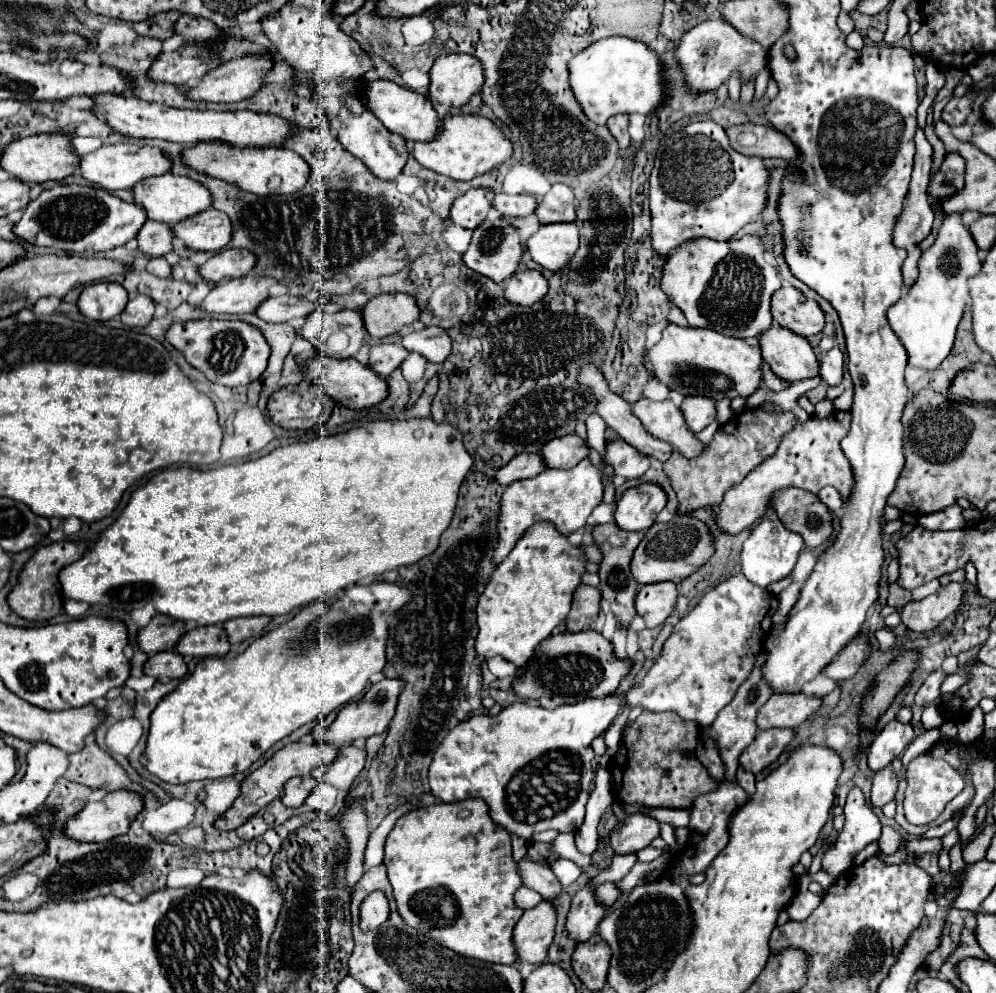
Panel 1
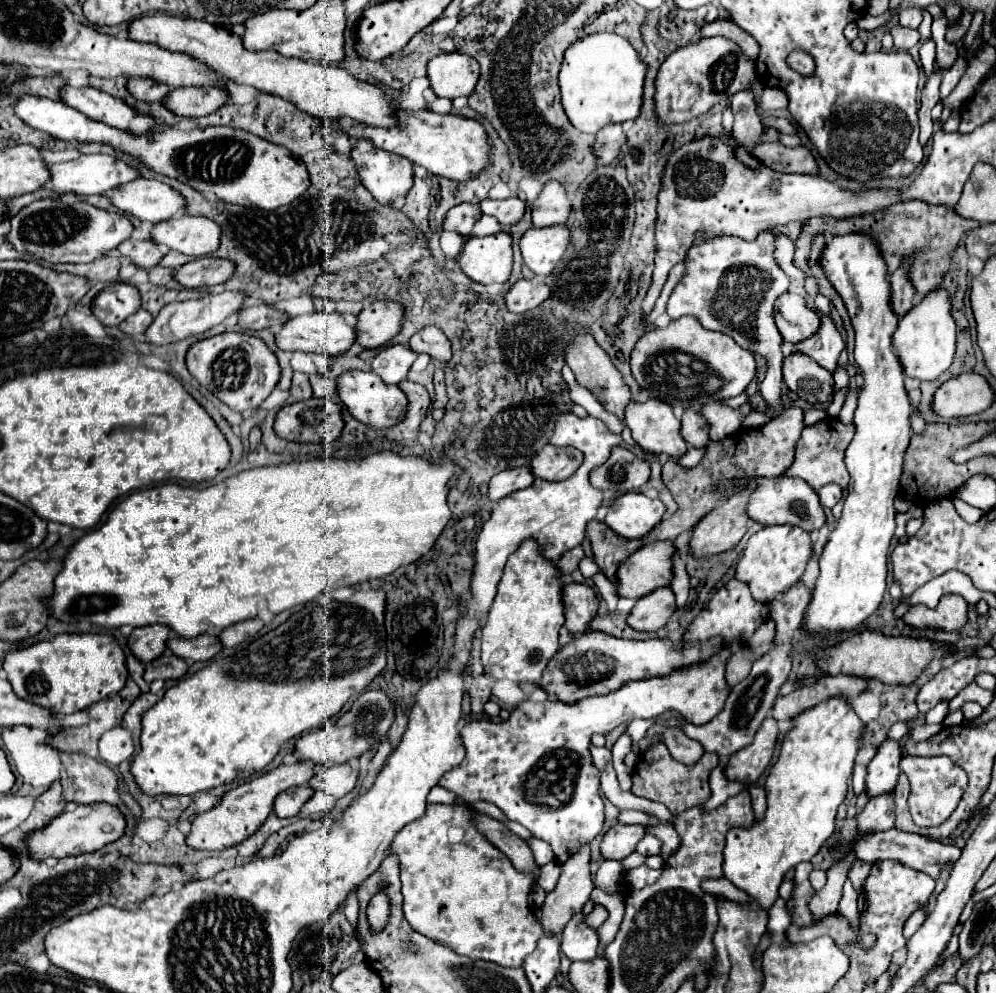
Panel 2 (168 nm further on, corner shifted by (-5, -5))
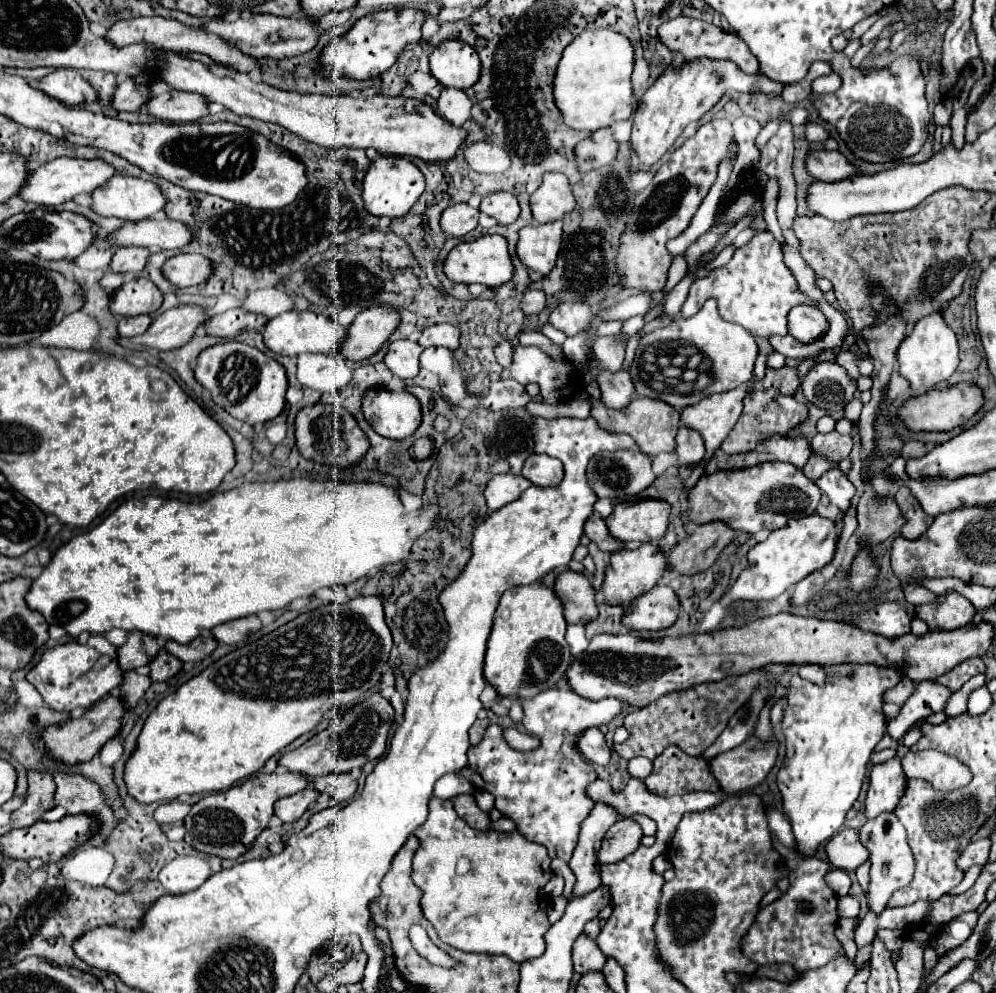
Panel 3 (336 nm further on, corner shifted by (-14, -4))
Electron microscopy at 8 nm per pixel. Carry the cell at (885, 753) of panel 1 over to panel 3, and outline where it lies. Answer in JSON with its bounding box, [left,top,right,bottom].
[864,755,906,819]

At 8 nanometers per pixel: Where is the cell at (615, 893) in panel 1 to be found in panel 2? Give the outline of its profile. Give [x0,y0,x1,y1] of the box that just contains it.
[585,906,607,930]

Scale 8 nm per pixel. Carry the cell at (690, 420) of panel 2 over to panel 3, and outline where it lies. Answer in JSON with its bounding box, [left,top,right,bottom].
[676,427,706,465]

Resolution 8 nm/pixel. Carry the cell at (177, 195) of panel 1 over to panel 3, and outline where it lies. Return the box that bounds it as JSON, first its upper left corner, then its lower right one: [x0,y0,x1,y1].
[92,175,166,221]

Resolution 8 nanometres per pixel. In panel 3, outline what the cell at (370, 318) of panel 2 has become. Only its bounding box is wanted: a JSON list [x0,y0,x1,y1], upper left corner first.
[338,307,400,359]

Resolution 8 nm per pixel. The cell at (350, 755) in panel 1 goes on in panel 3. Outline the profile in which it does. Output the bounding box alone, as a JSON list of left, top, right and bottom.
[312,773,358,803]

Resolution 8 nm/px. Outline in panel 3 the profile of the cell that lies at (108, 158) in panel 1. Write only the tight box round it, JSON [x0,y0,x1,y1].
[20,157,116,207]

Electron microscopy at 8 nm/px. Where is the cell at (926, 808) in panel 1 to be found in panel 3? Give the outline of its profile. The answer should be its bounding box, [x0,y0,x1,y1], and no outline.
[902,751,972,793]

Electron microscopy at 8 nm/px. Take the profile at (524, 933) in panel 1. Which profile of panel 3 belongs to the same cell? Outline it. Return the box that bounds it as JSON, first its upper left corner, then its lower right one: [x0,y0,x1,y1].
[570,803,618,897]

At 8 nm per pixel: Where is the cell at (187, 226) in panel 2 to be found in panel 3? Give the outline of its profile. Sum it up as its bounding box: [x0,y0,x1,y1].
[112,219,194,251]

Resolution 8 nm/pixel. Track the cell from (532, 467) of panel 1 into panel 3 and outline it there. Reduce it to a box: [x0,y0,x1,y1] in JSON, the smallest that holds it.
[484,475,532,511]

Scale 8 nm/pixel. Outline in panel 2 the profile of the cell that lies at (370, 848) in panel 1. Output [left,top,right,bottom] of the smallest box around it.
[427,786,457,804]

